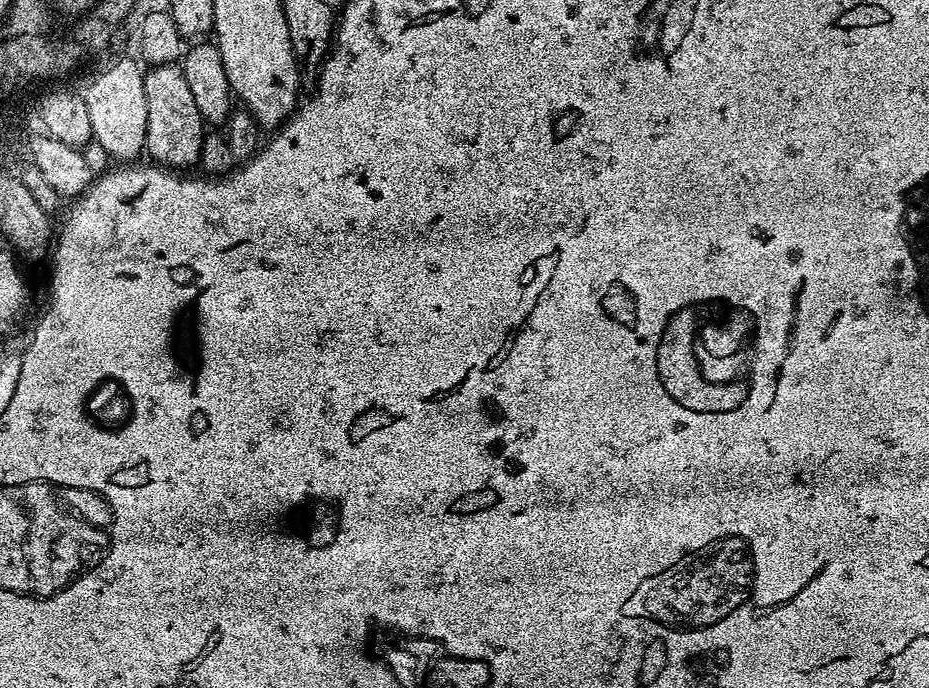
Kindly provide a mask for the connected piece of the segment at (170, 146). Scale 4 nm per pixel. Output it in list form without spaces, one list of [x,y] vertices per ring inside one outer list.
[[[157,64],[155,66],[149,67],[147,71],[144,72],[144,85],[146,86],[146,152],[153,161],[159,162],[161,165],[167,166],[173,170],[188,170],[188,168],[193,164],[193,166],[199,165],[200,162],[200,151],[202,150],[202,142],[204,141],[206,135],[206,122],[202,118],[202,114],[198,110],[198,105],[194,103],[194,98],[190,95],[190,86],[186,83],[186,78],[184,77],[183,67],[177,66],[176,64]]]

